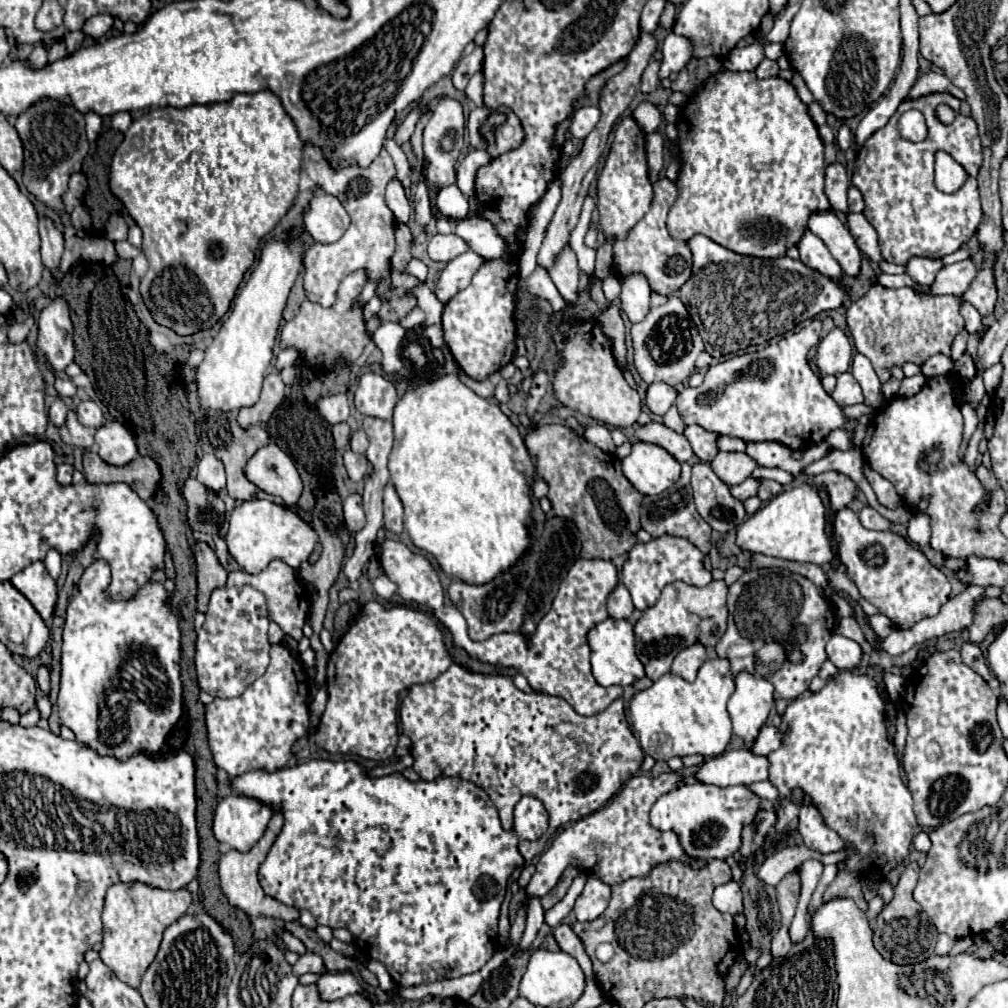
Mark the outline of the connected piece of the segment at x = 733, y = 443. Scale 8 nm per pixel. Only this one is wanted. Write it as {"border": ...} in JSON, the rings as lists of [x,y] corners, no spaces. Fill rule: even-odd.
{"border":[[[721,437],[719,439],[719,451],[745,451],[747,443],[739,437]]]}

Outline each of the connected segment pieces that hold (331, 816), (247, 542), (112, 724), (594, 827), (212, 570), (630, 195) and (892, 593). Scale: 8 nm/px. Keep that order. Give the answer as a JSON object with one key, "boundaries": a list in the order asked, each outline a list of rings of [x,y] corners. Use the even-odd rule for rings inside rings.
{"boundaries":[[[[313,759],[277,771],[255,769],[243,773],[231,779],[231,787],[237,795],[257,799],[283,813],[285,819],[279,839],[259,871],[263,891],[285,905],[311,911],[319,925],[347,927],[355,947],[365,957],[385,963],[399,987],[429,985],[437,979],[475,973],[495,953],[499,909],[507,881],[525,859],[517,853],[519,837],[503,831],[497,807],[475,783],[459,777],[413,783],[401,773],[373,779],[351,759]]],[[[251,499],[233,509],[231,521],[229,521],[229,531],[227,531],[225,539],[229,545],[229,553],[235,557],[239,567],[249,575],[256,575],[277,557],[293,567],[299,567],[301,561],[309,559],[319,537],[289,507],[275,505],[265,499]]],[[[101,559],[93,561],[79,581],[79,593],[67,607],[57,711],[61,725],[69,727],[81,745],[89,745],[89,749],[99,755],[127,761],[137,753],[157,755],[165,744],[165,737],[181,717],[181,633],[177,615],[171,611],[165,587],[161,583],[147,583],[131,601],[111,601],[105,593],[109,581],[109,565]]],[[[673,771],[653,779],[645,775],[631,777],[625,783],[625,787],[613,799],[607,801],[603,809],[579,819],[575,825],[563,829],[553,839],[551,847],[541,855],[541,861],[537,863],[537,871],[527,885],[527,893],[543,897],[557,885],[563,871],[573,863],[581,873],[591,873],[597,865],[597,877],[611,887],[631,877],[647,877],[657,865],[669,861],[681,861],[693,869],[703,869],[709,863],[709,859],[689,857],[685,849],[681,849],[681,843],[677,841],[677,835],[673,831],[657,831],[653,829],[653,825],[649,825],[649,811],[653,803],[661,795],[675,791],[681,785],[681,775]]],[[[207,543],[195,545],[195,563],[197,563],[197,583],[199,583],[197,611],[205,613],[213,589],[223,587],[227,583],[227,571],[221,567],[219,559],[215,557],[213,549]]],[[[623,117],[615,129],[615,139],[605,165],[597,177],[597,209],[599,229],[607,239],[625,239],[629,229],[649,211],[653,199],[653,187],[647,177],[647,155],[645,155],[645,133],[629,117]]],[[[849,507],[835,513],[833,539],[837,541],[839,559],[847,567],[847,573],[859,587],[861,595],[875,605],[879,613],[887,615],[899,629],[911,629],[917,621],[935,617],[951,595],[947,577],[927,559],[923,551],[893,531],[865,529]]]]}

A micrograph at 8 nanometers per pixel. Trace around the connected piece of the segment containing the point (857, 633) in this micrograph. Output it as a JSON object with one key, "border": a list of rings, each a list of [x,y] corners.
{"border":[[[841,617],[839,623],[837,623],[837,627],[835,627],[835,633],[843,635],[843,637],[849,637],[849,639],[853,639],[857,643],[865,641],[865,635],[863,635],[859,623],[855,621],[855,617]]]}

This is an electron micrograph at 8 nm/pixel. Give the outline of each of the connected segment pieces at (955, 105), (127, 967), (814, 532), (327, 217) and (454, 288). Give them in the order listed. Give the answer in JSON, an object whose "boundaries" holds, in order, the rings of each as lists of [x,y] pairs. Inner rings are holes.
{"boundaries":[[[[933,93],[919,99],[905,99],[899,105],[889,123],[875,131],[859,151],[851,179],[853,187],[857,187],[865,197],[863,215],[879,235],[879,247],[885,261],[903,265],[911,257],[941,259],[943,255],[957,251],[971,239],[971,235],[975,235],[983,217],[975,179],[981,161],[983,151],[977,125],[971,117],[963,117],[959,113],[959,99],[949,93]],[[939,105],[949,105],[957,113],[951,125],[945,125],[937,119],[935,109]],[[909,109],[919,109],[927,119],[929,135],[921,145],[903,139],[897,131],[897,119]],[[937,149],[947,151],[963,165],[969,175],[965,185],[951,195],[941,193],[933,183],[933,163]]],[[[117,883],[109,887],[103,909],[103,949],[99,957],[123,983],[137,989],[143,973],[157,955],[163,931],[185,915],[189,905],[191,893],[187,889],[163,891],[143,883]]],[[[803,483],[799,487],[779,493],[769,503],[765,503],[755,515],[751,515],[737,531],[737,545],[751,553],[825,565],[833,559],[833,549],[825,527],[827,509],[821,501],[821,495],[817,487]]],[[[317,189],[303,213],[303,223],[317,243],[333,243],[347,231],[349,215],[337,197]]],[[[467,251],[463,255],[455,257],[453,261],[449,261],[445,271],[441,273],[441,279],[439,279],[437,287],[435,287],[435,293],[437,293],[439,301],[447,303],[455,293],[463,291],[471,283],[473,275],[477,273],[477,269],[483,263],[485,263],[485,259],[477,253],[473,253],[473,251]]]]}

